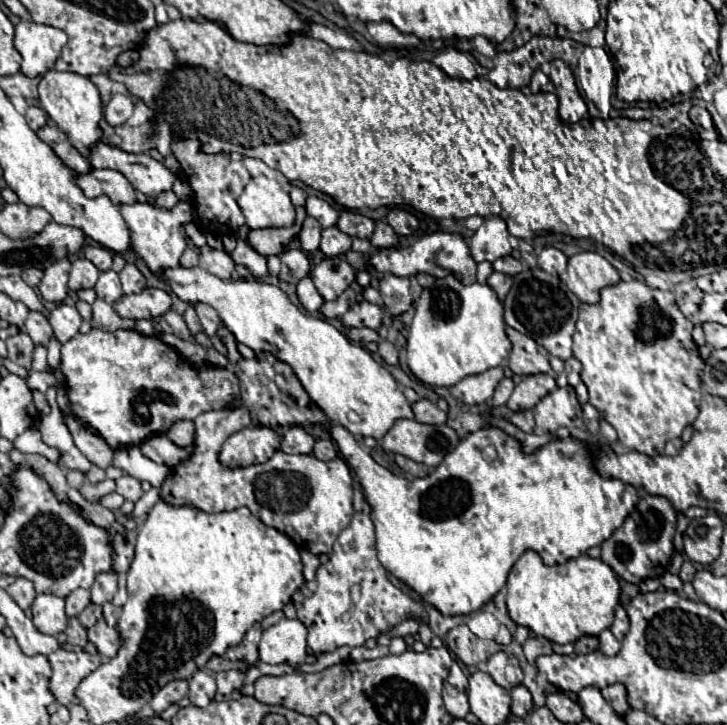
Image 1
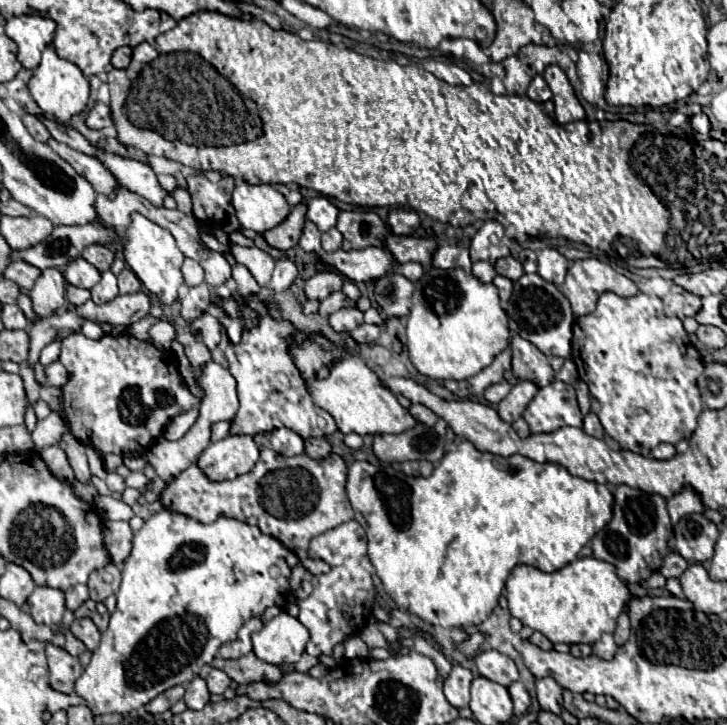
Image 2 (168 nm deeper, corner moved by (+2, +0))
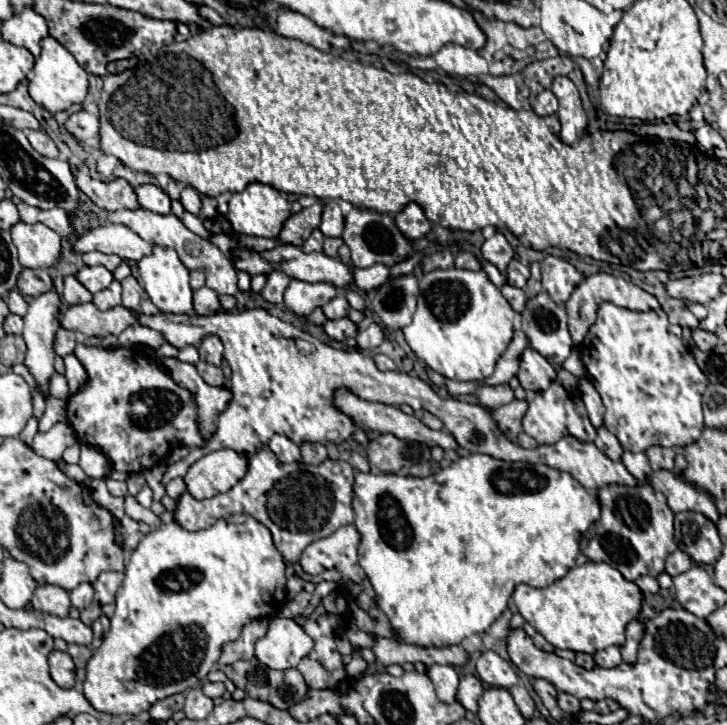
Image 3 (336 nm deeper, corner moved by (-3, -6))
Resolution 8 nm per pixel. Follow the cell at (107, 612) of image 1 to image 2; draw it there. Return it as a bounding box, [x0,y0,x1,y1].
[93,603,109,632]

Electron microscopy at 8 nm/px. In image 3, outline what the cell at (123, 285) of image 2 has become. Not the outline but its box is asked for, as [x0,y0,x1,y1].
[120,275,142,311]

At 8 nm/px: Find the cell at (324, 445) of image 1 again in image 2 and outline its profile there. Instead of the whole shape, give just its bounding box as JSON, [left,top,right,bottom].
[305,437,331,459]

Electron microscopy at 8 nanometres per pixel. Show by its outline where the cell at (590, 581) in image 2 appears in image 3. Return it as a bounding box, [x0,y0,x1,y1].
[512,563,642,653]

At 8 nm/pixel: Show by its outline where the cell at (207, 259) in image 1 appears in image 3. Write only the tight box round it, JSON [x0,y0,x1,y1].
[108,209,238,295]

